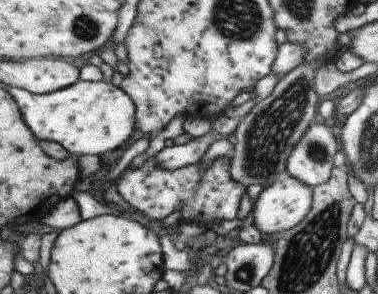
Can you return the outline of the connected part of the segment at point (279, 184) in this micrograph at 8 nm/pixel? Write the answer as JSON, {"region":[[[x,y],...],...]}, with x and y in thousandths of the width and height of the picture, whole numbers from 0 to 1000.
{"region":[[[749,595],[683,660],[664,769],[714,806],[778,772],[815,724],[825,650],[799,616]]]}

